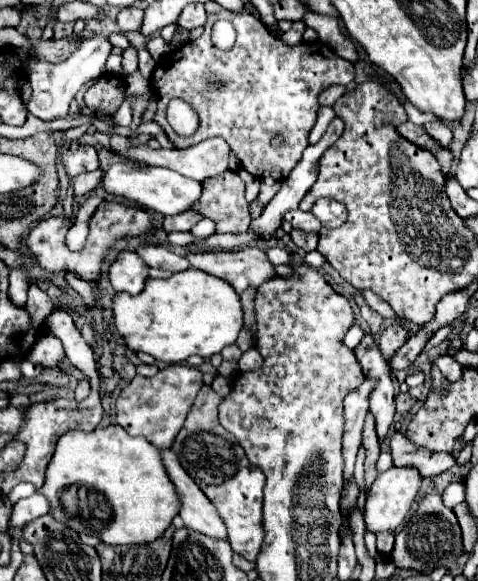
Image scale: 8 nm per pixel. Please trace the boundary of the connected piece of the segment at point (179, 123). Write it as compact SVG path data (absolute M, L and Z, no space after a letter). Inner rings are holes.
M174 99L168 105L166 117L168 117L170 125L176 129L176 133L180 133L180 135L192 135L196 131L198 117L196 117L194 109L188 103L180 101L180 99Z

